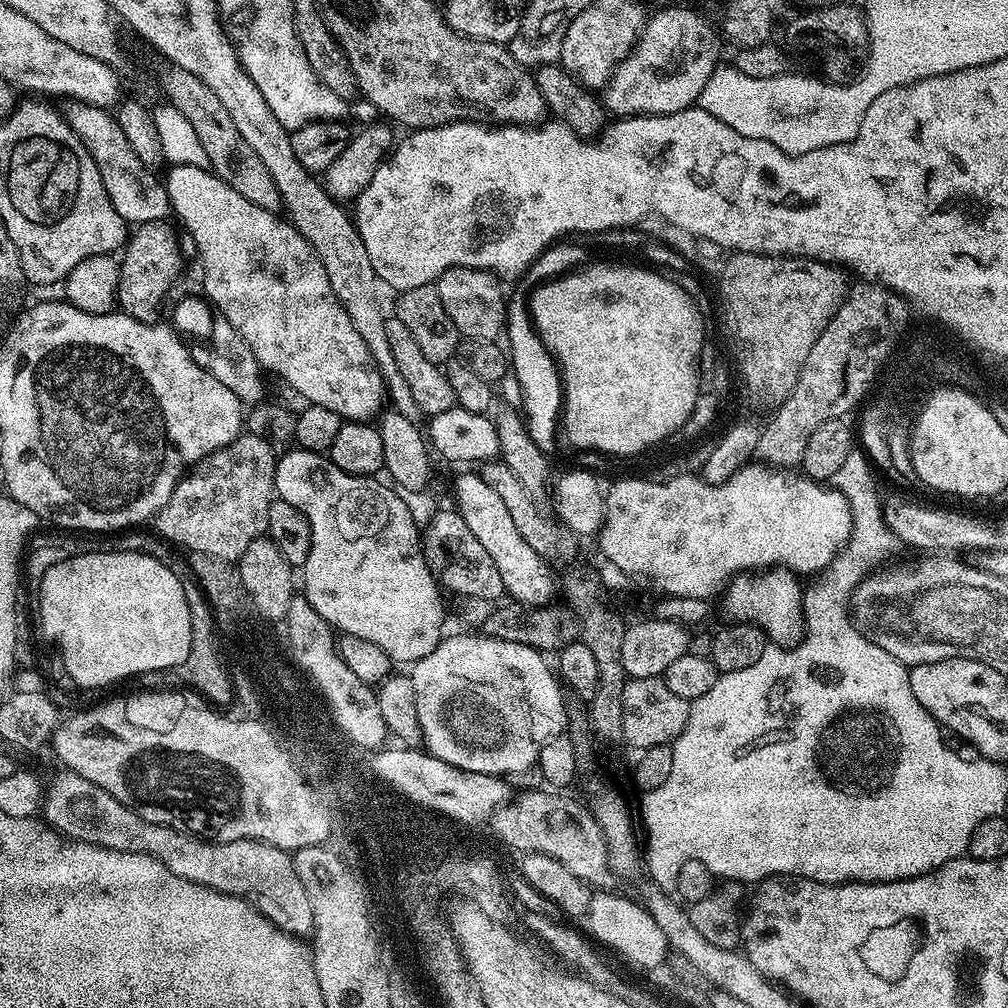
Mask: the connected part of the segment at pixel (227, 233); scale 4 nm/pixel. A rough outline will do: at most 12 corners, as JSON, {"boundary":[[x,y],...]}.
{"boundary":[[171,165],[203,295],[261,369],[368,422],[380,369],[316,251]]}

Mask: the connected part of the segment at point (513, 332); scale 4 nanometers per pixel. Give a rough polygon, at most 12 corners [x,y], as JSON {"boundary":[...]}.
{"boundary":[[522,290],[506,304],[510,364],[528,432],[544,453],[561,439],[552,366],[530,334]]}

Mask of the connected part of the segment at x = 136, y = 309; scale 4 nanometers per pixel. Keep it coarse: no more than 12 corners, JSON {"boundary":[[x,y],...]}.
{"boundary":[[168,222],[139,225],[122,249],[116,298],[155,321],[180,276]]}

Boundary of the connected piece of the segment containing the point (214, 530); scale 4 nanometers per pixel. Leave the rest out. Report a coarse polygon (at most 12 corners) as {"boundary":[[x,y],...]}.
{"boundary":[[241,434],[154,517],[169,545],[239,562],[268,530],[277,453]]}

